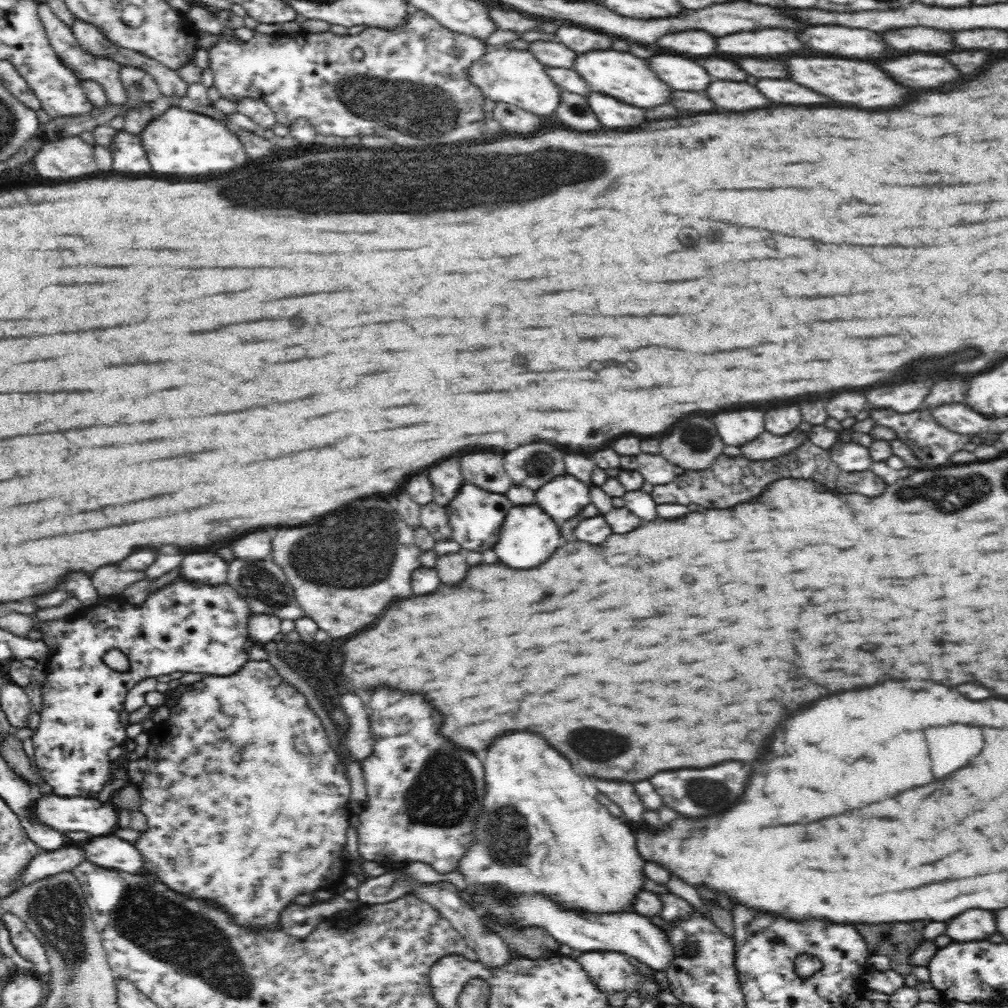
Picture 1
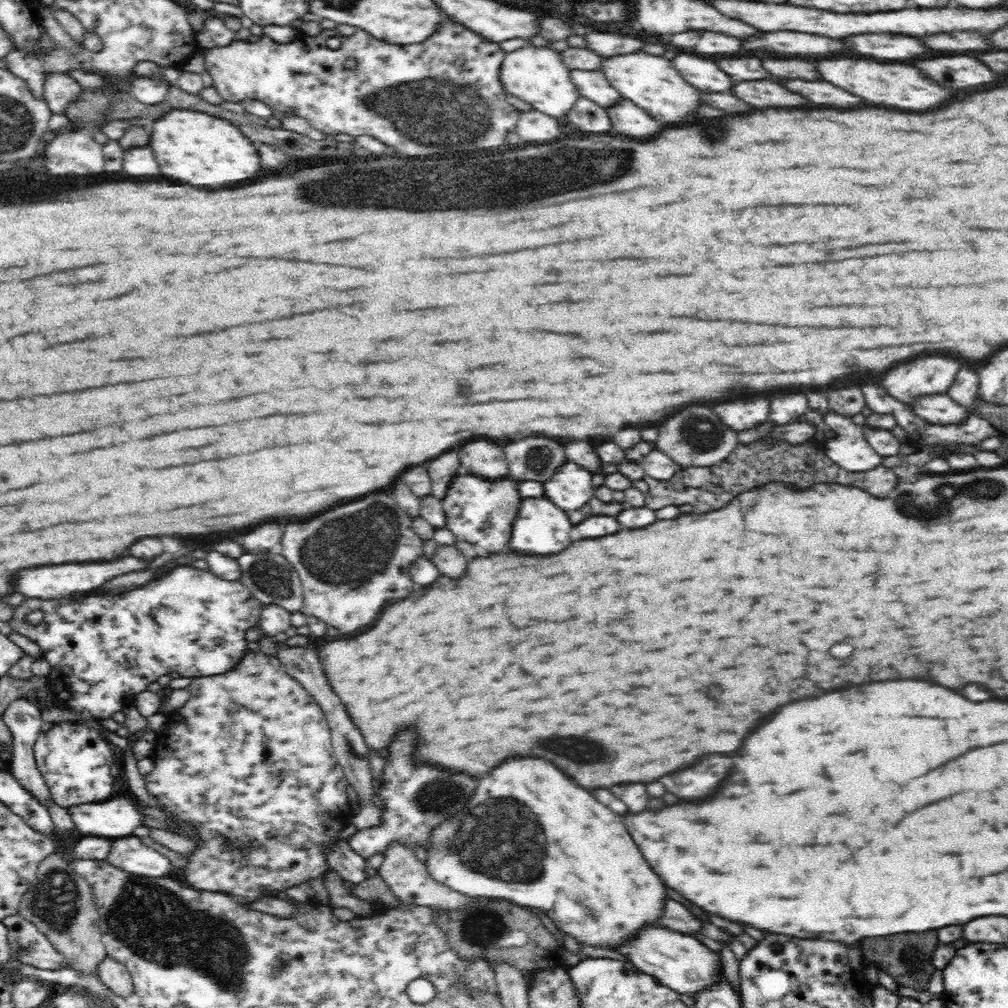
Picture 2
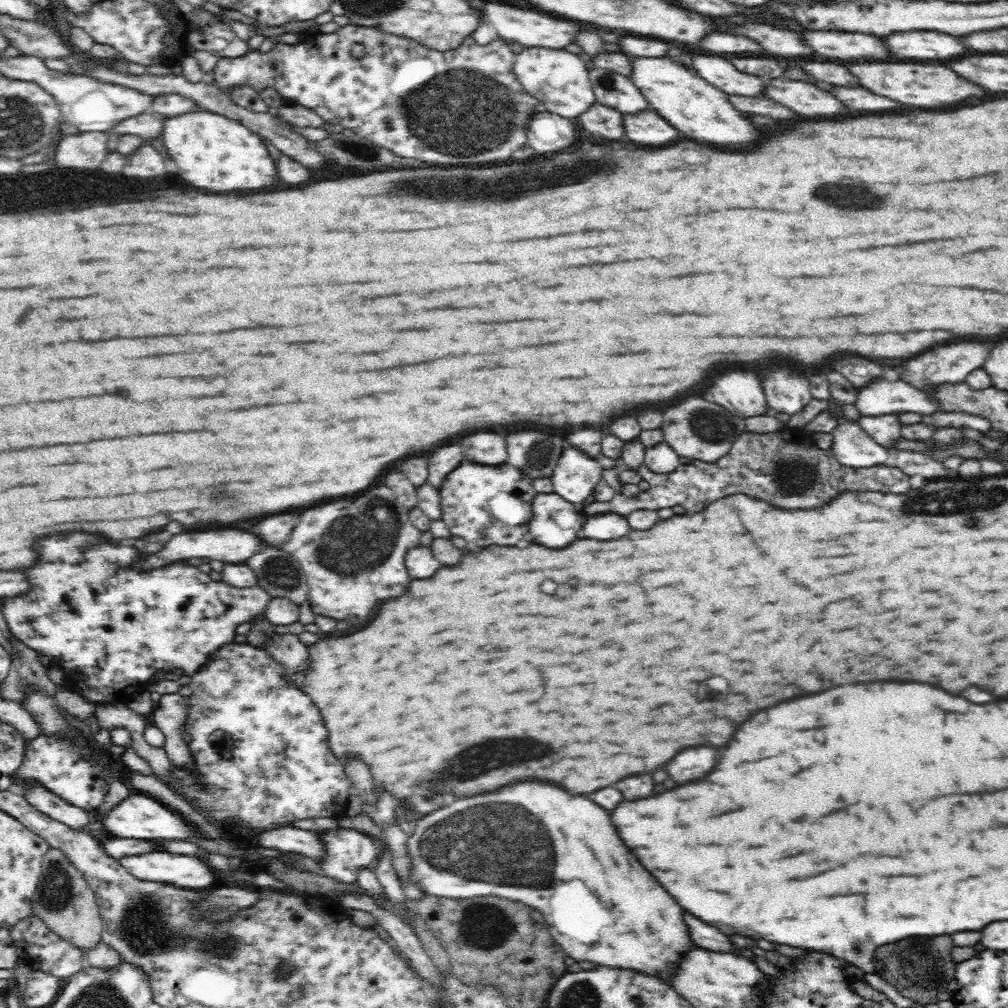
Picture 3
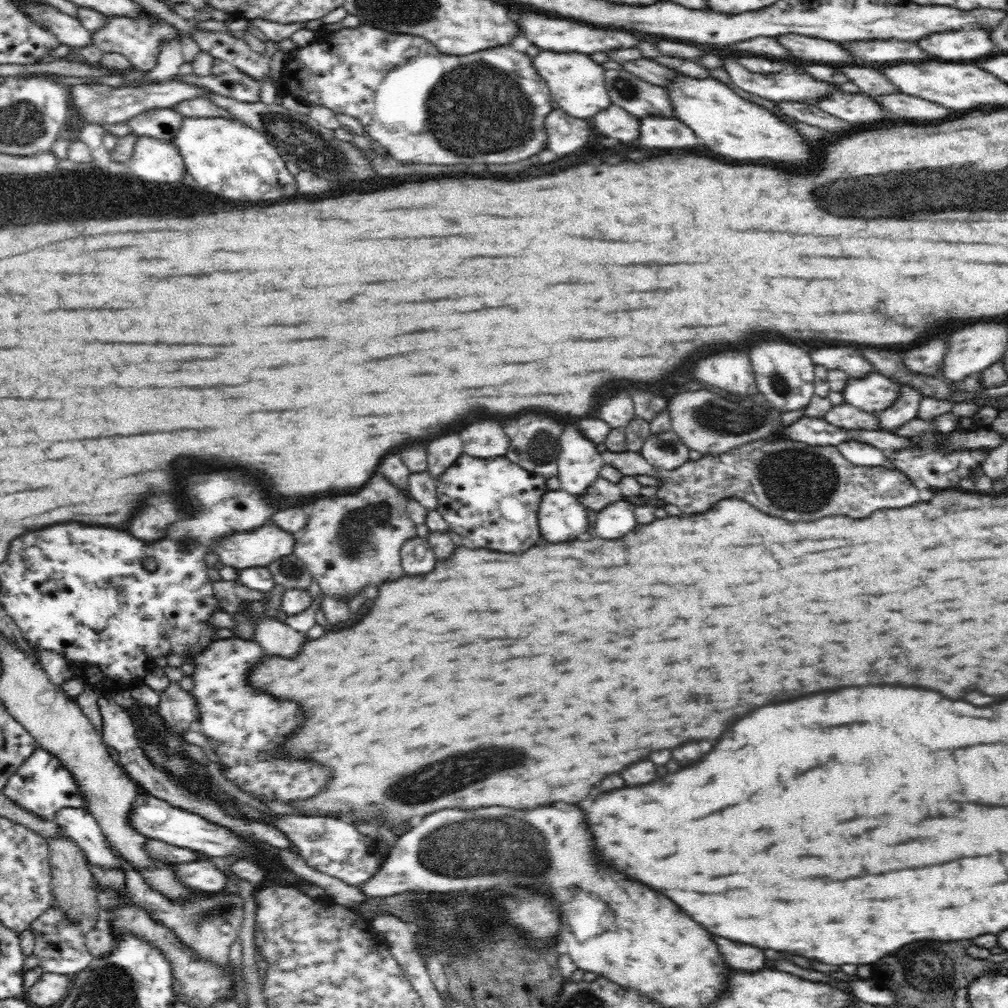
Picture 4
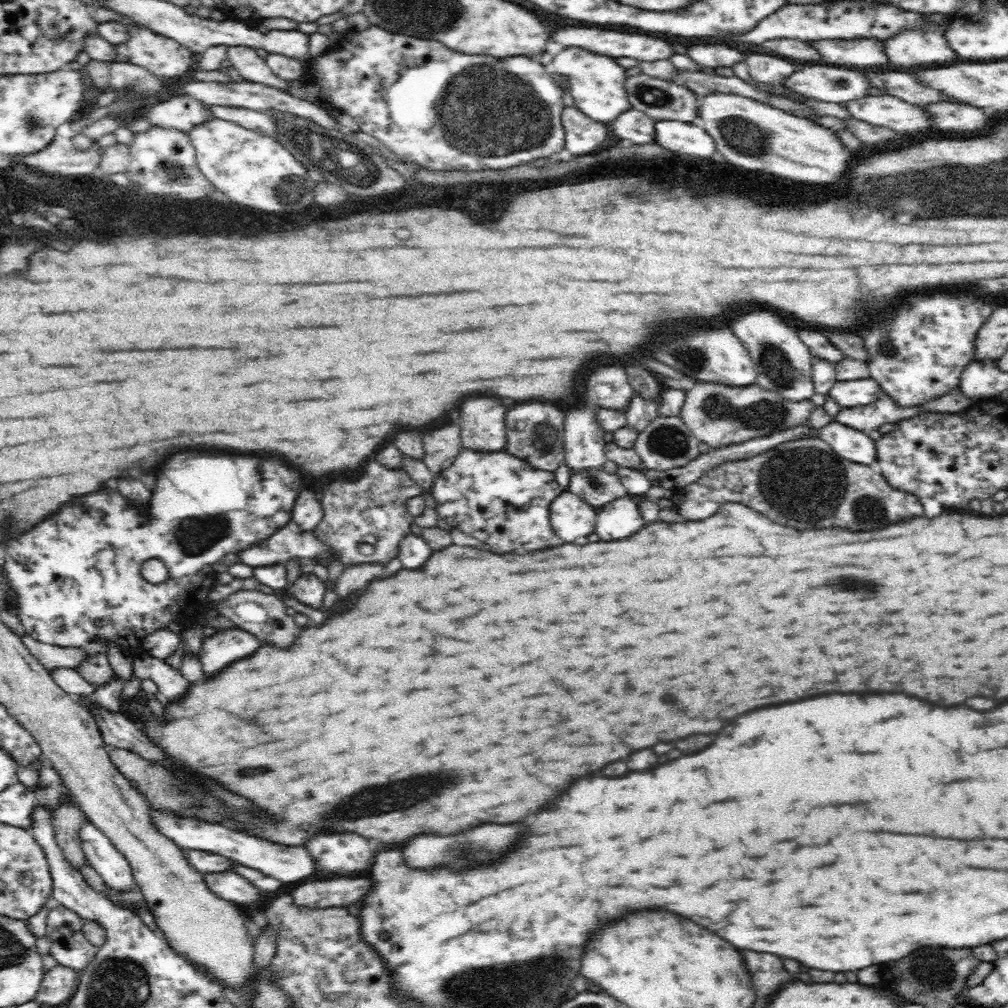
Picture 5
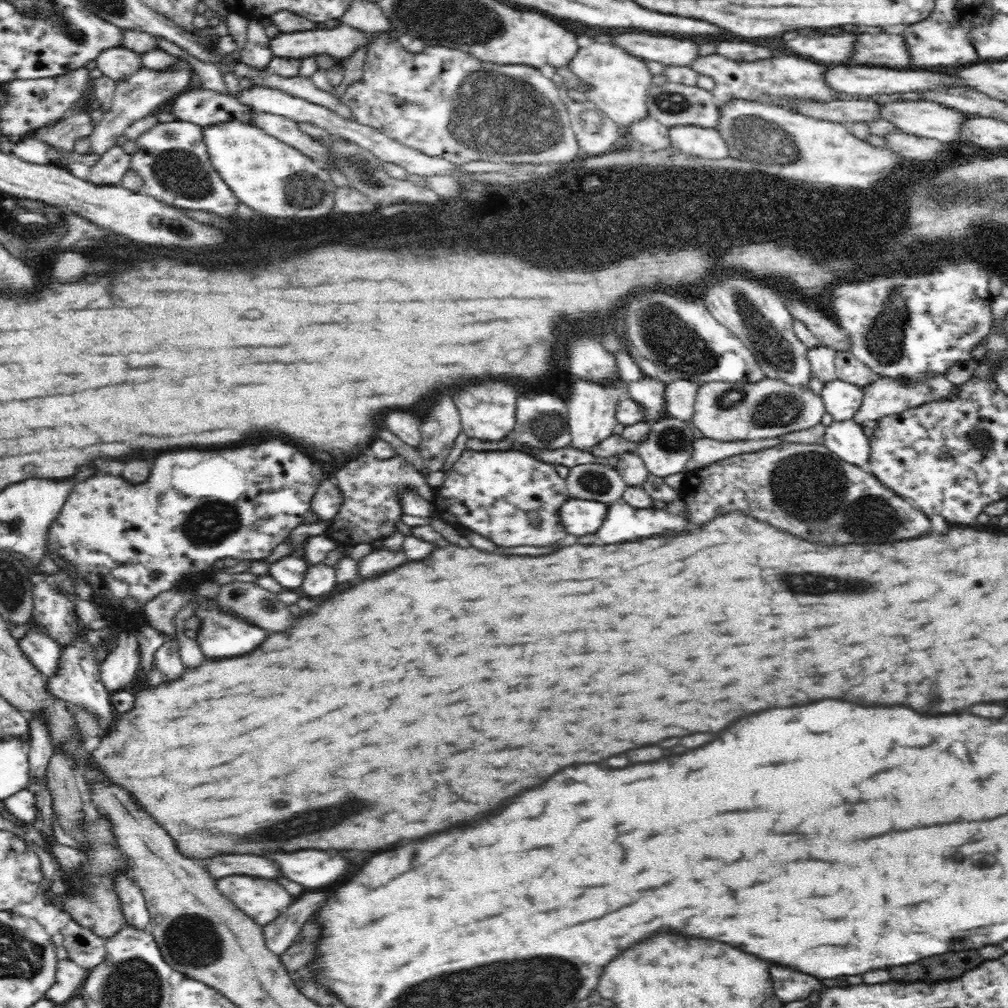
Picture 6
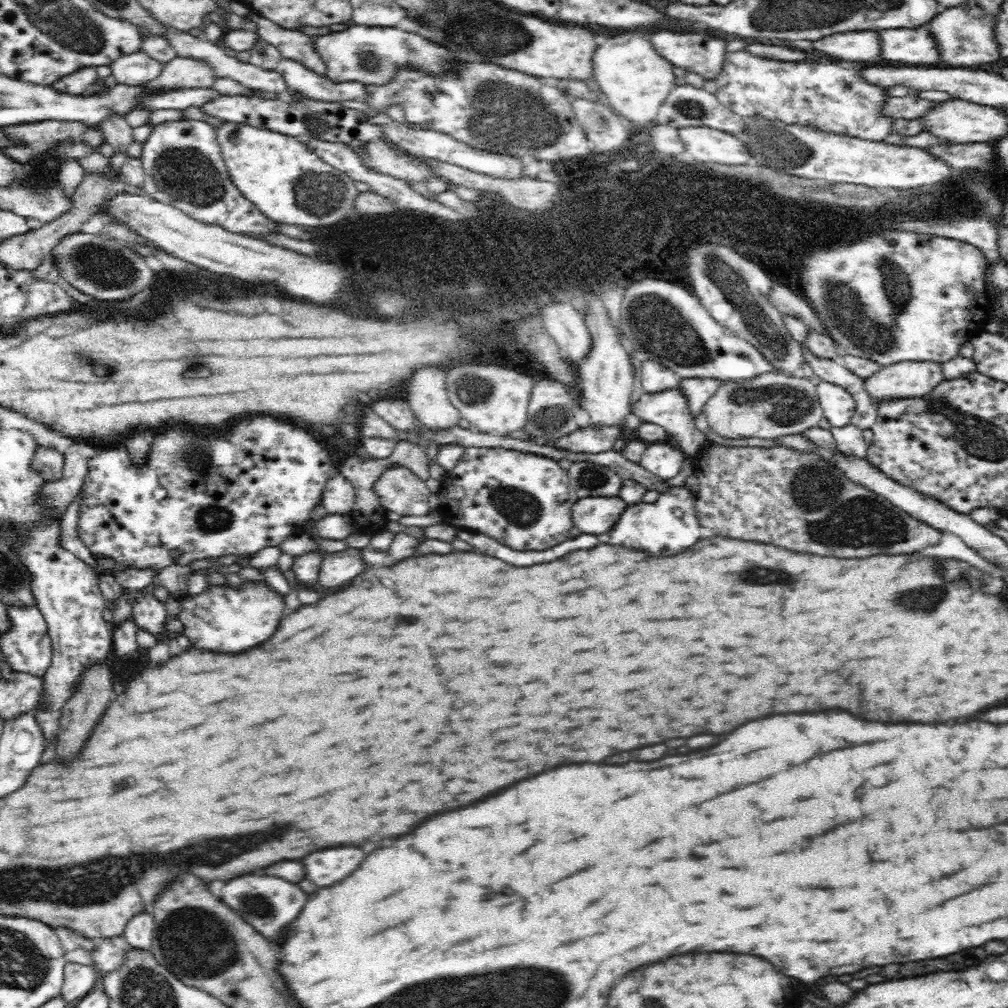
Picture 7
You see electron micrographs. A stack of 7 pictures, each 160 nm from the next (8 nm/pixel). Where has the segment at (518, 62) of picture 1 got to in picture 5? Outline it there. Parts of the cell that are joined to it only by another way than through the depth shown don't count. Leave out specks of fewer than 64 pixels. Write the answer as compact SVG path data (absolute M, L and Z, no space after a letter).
M568 47L552 58L549 70L551 74L566 78L564 84L574 100L574 107L594 121L609 124L614 122L614 118L620 116L621 112L630 109L624 90L626 70L616 59L600 56L580 47Z

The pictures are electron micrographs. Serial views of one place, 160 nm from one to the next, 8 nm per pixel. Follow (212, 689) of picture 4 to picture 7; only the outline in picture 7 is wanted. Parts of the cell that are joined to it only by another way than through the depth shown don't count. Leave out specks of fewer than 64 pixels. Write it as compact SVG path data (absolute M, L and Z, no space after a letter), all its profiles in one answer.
M243 582L242 588L232 588L230 585L209 585L200 595L181 598L181 612L177 617L183 623L183 632L186 634L194 648L198 650L208 650L216 654L238 654L246 652L264 640L272 636L272 632L278 626L278 616L282 612L284 602L280 600L278 593L267 584L256 584L255 582Z

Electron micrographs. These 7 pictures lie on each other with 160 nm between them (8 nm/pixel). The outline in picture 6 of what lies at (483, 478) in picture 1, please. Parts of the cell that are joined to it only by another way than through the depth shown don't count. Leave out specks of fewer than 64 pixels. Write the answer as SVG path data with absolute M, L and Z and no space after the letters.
M484 382L478 386L468 386L452 396L454 404L460 412L462 432L468 438L476 438L484 442L498 442L509 432L512 432L515 425L515 400L520 394L510 384L504 382Z

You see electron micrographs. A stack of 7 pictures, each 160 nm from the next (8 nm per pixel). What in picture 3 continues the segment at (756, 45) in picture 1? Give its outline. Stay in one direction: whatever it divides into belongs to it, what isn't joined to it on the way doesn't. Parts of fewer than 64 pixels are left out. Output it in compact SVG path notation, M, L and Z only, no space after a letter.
M810 30L802 34L802 42L822 58L842 60L884 60L886 48L876 36L860 32L836 32L836 30Z

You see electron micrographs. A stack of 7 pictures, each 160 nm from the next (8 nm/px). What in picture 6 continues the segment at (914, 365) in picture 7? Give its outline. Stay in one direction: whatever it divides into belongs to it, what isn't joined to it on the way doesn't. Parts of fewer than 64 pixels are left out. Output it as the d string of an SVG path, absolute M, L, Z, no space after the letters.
M934 376L934 378L928 378L920 384L901 384L895 380L889 380L889 378L881 378L872 382L872 384L865 385L864 388L864 400L862 406L851 418L856 424L864 427L868 422L878 422L880 418L886 416L896 416L896 414L902 414L910 408L918 408L922 404L928 404L928 402L938 402L938 400L946 400L954 394L957 384L950 382L944 376Z

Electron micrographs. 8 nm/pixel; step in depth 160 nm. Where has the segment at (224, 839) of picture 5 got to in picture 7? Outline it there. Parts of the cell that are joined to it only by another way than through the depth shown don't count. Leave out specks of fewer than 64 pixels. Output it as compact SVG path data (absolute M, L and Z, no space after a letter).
M332 848L304 856L302 868L306 880L316 886L332 886L348 878L364 862L364 852L360 848Z

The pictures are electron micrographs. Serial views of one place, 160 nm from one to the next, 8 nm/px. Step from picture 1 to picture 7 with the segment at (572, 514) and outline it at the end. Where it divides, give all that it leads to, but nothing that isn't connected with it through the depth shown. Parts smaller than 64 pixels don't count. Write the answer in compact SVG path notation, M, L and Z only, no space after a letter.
M588 296L590 316L586 318L586 326L592 333L592 350L580 362L576 369L577 388L573 391L575 402L588 414L589 428L623 427L625 418L630 414L630 394L634 392L634 366L629 353L618 340L617 332L610 326L606 310L596 296Z

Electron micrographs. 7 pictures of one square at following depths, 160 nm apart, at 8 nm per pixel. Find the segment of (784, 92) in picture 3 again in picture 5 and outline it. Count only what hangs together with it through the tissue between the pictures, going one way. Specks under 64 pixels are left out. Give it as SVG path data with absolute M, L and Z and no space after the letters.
M864 95L840 103L852 118L868 125L880 126L904 134L935 129L920 105L904 102L894 96Z

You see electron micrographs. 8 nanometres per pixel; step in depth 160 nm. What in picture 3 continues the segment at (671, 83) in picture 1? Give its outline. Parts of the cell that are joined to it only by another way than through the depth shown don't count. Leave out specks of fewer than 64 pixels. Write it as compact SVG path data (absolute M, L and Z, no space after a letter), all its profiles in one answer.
M694 56L690 62L690 68L704 78L710 86L726 92L726 94L738 94L738 96L758 96L756 90L760 90L760 78L752 78L746 74L740 74L728 60L718 56Z

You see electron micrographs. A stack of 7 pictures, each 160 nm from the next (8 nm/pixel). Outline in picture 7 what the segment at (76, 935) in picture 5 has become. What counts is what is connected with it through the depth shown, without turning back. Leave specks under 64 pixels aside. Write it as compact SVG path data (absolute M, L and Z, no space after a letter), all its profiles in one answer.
M124 933L110 938L102 937L95 941L96 948L90 950L90 958L100 973L115 969L123 959L123 952L130 948Z

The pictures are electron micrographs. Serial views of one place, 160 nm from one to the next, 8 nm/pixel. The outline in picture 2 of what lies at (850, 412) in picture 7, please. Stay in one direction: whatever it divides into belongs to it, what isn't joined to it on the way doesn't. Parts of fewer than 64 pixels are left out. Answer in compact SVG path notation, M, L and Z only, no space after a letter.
M947 393L922 396L912 410L932 424L964 424L966 418L971 415L969 410L954 402Z

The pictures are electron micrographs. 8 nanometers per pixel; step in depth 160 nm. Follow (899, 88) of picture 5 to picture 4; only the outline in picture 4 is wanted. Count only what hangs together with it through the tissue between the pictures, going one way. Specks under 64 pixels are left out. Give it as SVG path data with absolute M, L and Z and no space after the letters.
M861 64L843 65L840 72L860 88L861 93L872 97L883 94L898 93L894 87L888 84L888 81L879 73L880 70L872 68L860 68Z

